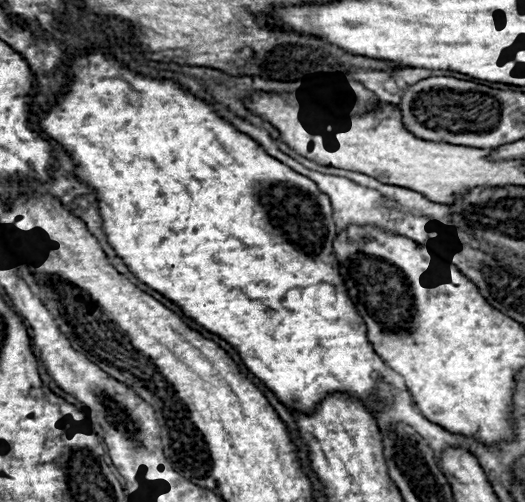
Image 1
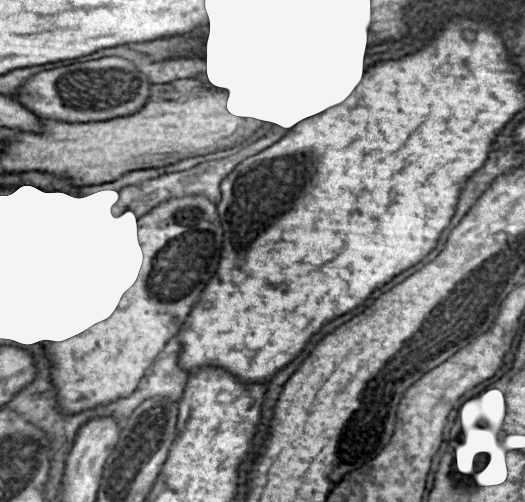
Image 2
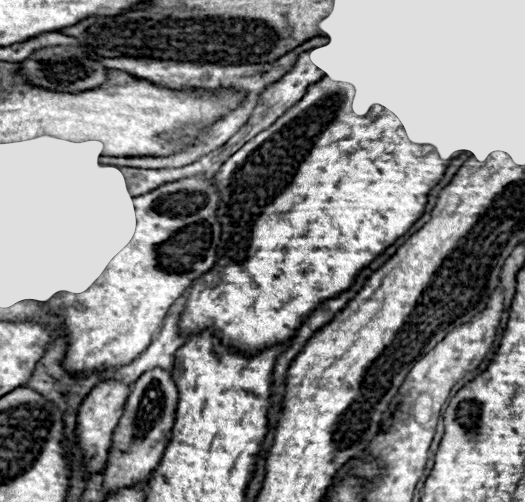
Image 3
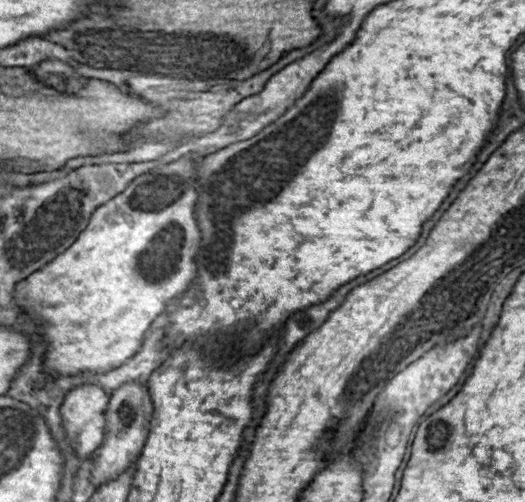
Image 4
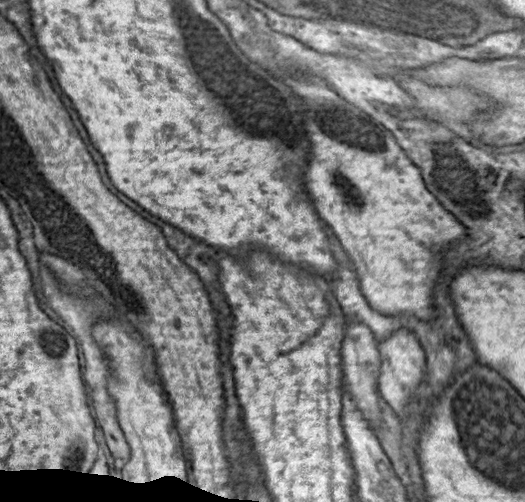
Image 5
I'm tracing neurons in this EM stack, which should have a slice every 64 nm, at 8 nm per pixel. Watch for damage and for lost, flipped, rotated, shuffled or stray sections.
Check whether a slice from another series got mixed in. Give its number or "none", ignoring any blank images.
none

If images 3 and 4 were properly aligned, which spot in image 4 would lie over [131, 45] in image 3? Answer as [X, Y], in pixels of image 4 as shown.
[124, 56]

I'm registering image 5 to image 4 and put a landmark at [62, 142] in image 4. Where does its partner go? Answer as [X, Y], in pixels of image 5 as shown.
[469, 119]

